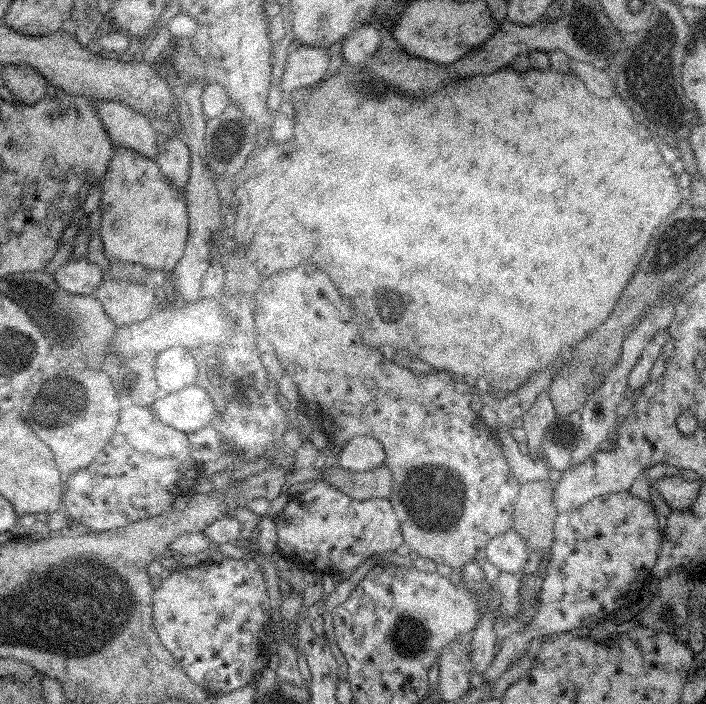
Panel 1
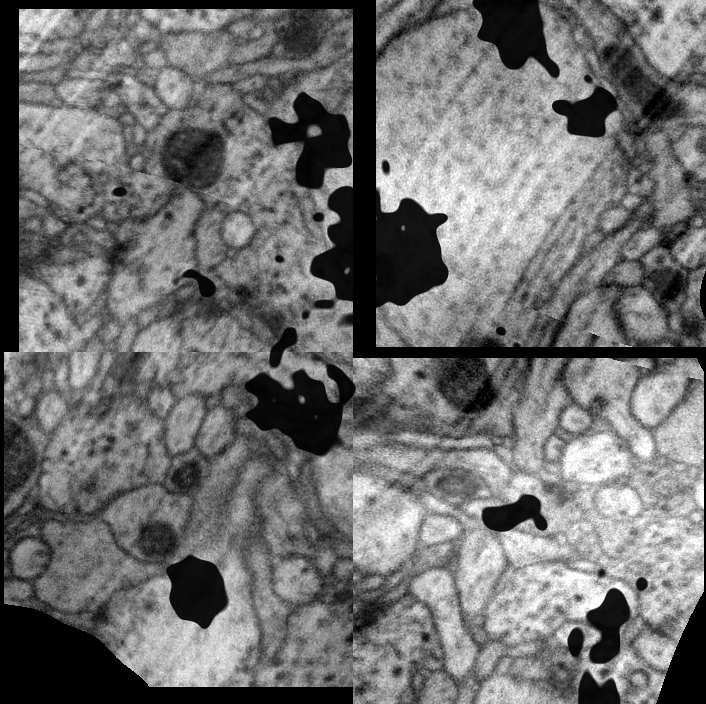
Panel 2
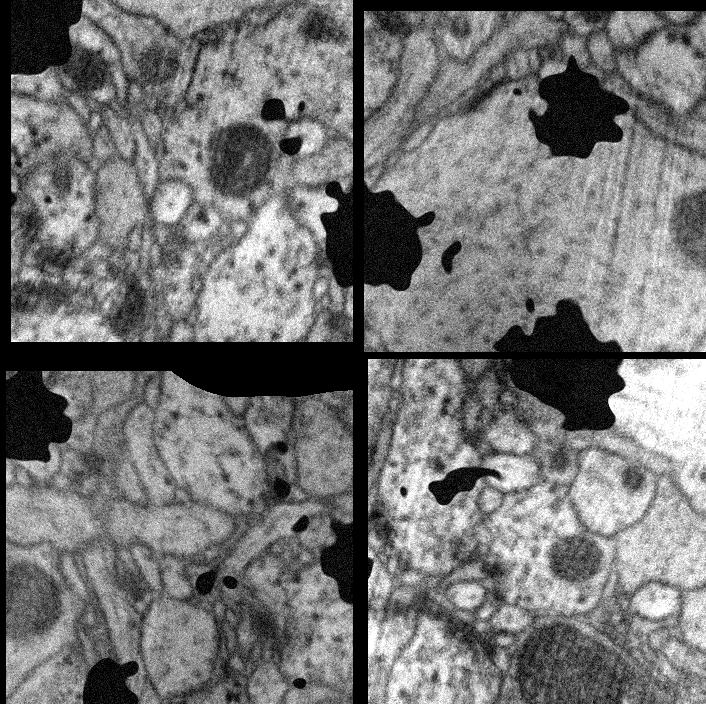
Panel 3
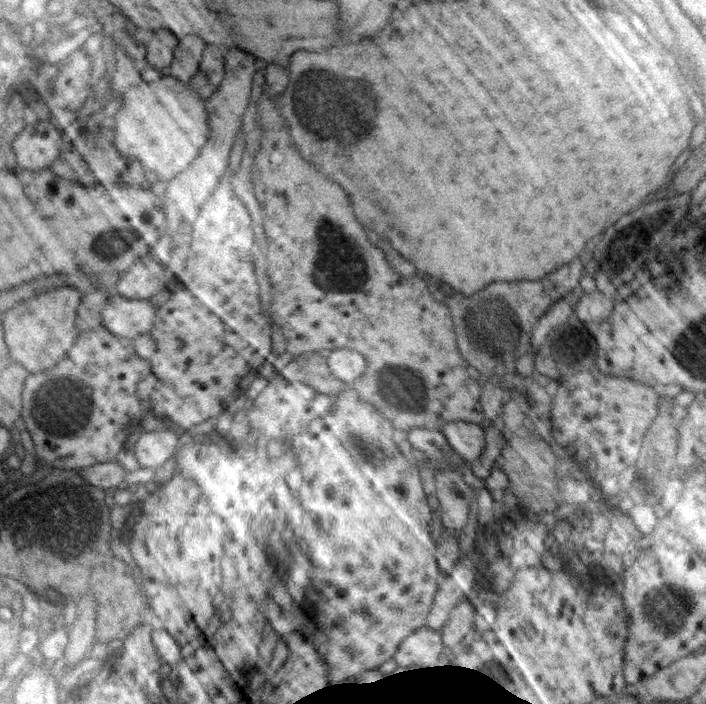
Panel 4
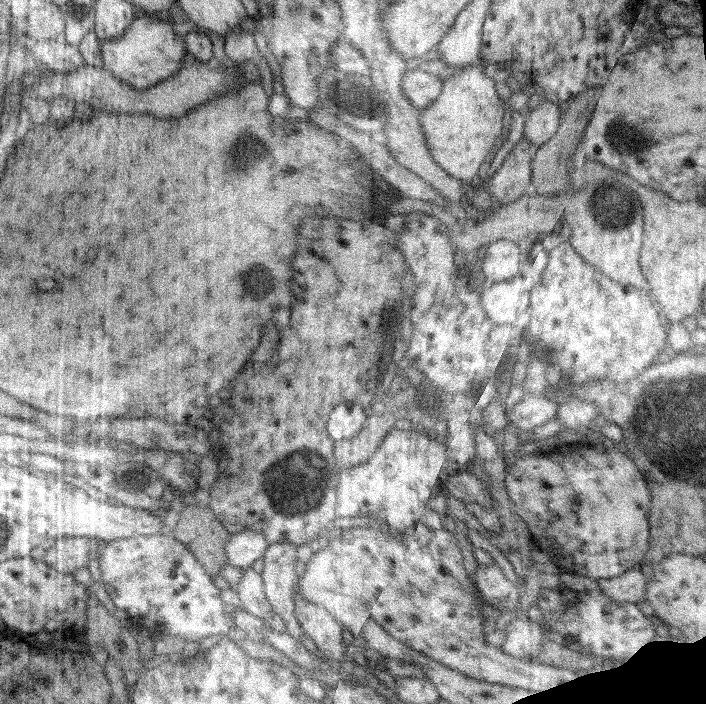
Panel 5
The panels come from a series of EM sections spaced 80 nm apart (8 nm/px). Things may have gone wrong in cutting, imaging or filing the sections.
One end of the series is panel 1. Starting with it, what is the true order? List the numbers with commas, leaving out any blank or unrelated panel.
1, 5, 2, 3, 4

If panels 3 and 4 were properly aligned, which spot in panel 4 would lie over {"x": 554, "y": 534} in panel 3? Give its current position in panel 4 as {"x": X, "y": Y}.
{"x": 83, "y": 383}

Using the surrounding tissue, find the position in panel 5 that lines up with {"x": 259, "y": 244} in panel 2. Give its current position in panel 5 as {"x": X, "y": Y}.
{"x": 339, "y": 396}

